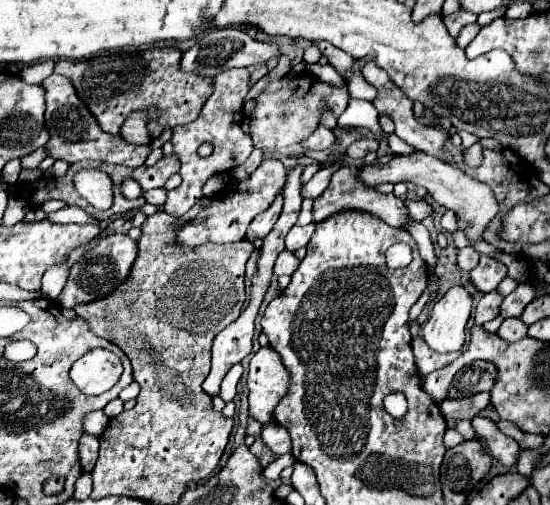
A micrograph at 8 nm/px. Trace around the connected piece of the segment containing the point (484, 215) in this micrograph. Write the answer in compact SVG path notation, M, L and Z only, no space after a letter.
M418 152L414 156L394 158L388 164L378 164L378 162L366 164L358 170L358 180L368 188L374 188L374 186L384 184L384 182L392 182L392 184L414 182L414 184L424 187L427 193L434 196L434 200L440 206L446 206L446 208L456 212L458 226L466 234L468 240L482 240L482 234L486 232L488 224L498 214L498 202L486 184L476 182L474 178L466 176L462 170L458 170L458 168L454 168L454 166L434 158L434 156L428 156L424 152Z

